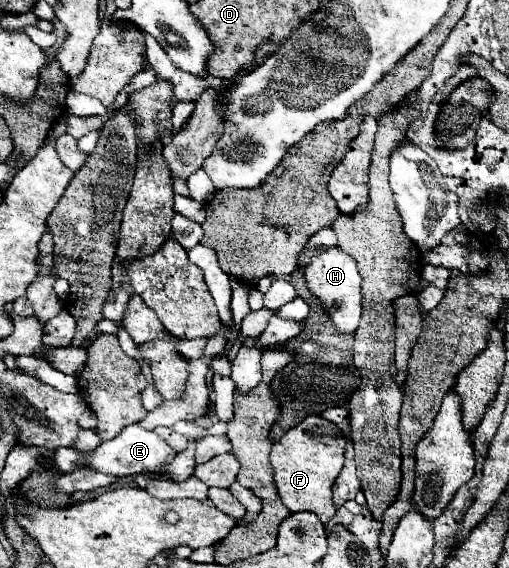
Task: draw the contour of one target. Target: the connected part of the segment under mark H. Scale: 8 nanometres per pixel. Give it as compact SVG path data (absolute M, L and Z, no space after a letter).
M328 248L324 254L312 258L310 266L304 268L304 278L308 284L308 292L324 302L326 314L338 328L338 334L354 334L360 324L360 310L362 310L360 304L362 278L356 270L356 262L340 248Z

